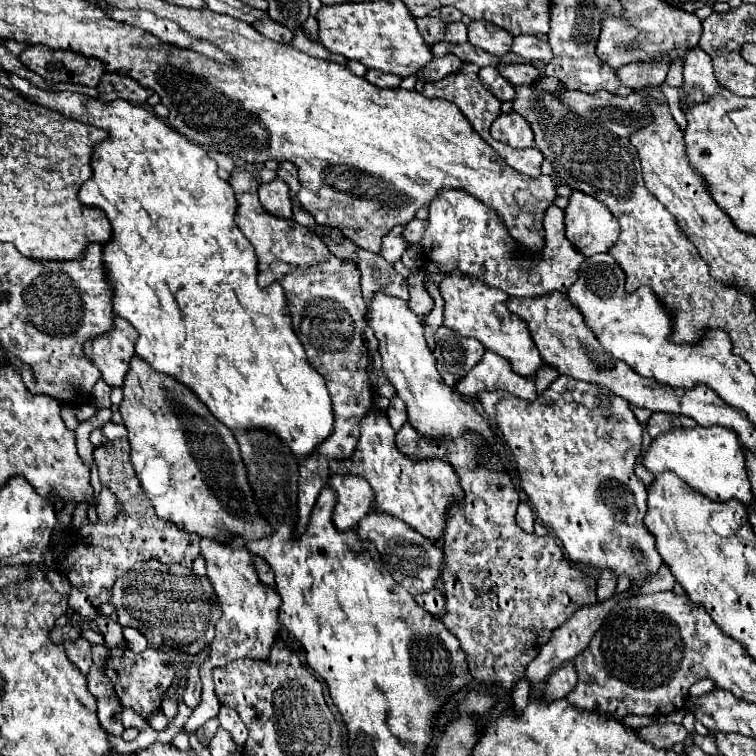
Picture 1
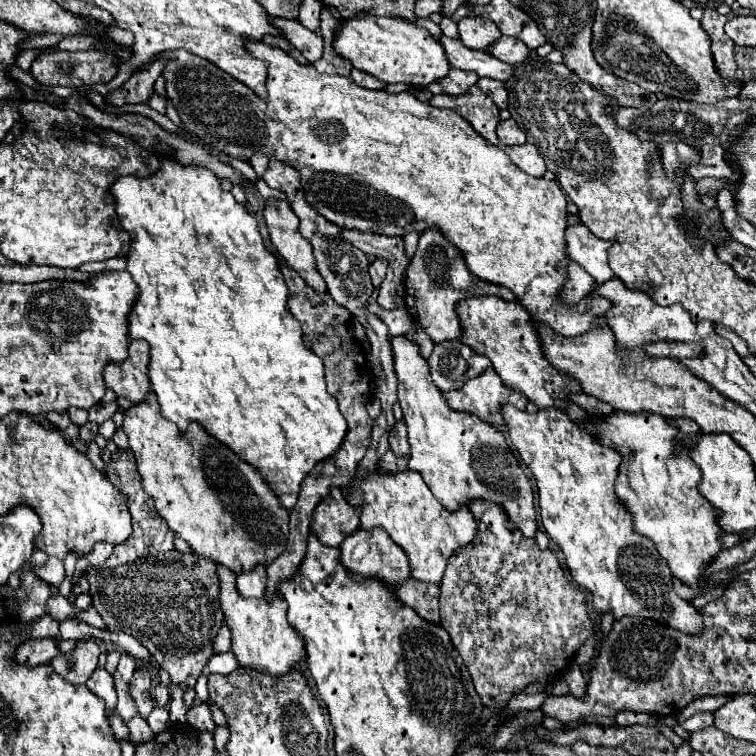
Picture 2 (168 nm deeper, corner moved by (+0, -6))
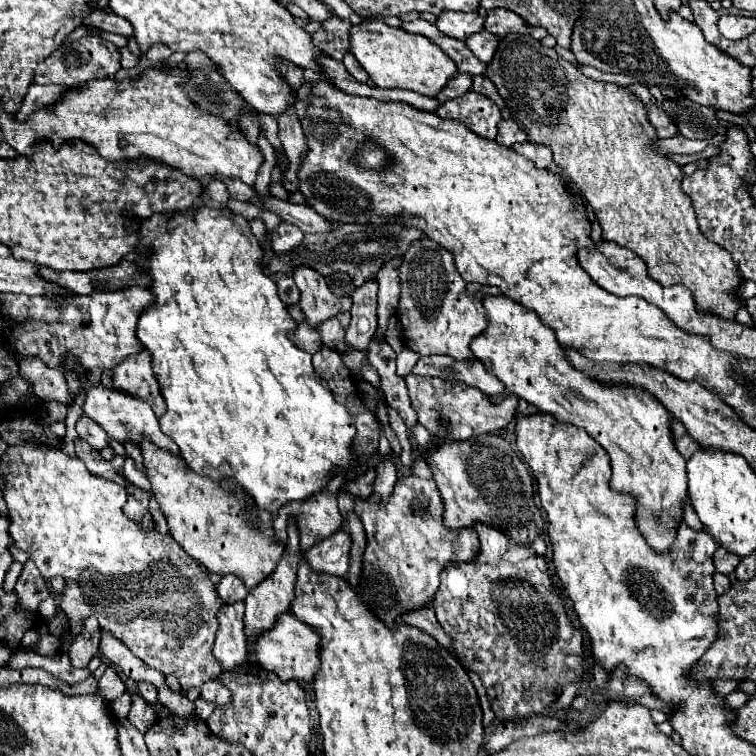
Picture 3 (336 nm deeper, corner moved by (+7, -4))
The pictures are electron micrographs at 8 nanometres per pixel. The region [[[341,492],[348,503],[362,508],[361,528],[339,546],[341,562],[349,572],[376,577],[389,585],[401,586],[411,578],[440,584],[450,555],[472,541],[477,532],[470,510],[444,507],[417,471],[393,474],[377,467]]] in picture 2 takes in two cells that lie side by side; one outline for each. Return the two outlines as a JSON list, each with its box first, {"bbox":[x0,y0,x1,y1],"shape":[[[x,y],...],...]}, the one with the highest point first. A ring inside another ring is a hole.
[{"bbox":[341,467,477,584],"shape":[[[377,467],[359,482],[341,488],[341,492],[348,503],[362,508],[361,528],[371,530],[380,527],[386,530],[389,537],[404,549],[410,561],[412,578],[426,583],[440,584],[450,555],[472,541],[477,532],[470,510],[465,506],[455,510],[444,507],[417,471],[393,474]]]},{"bbox":[339,527,412,586],"shape":[[[376,527],[371,530],[359,528],[349,535],[339,546],[341,562],[349,572],[360,574],[365,577],[382,579],[389,585],[401,586],[411,580],[412,574],[410,561],[404,549],[389,537],[386,530]]]}]

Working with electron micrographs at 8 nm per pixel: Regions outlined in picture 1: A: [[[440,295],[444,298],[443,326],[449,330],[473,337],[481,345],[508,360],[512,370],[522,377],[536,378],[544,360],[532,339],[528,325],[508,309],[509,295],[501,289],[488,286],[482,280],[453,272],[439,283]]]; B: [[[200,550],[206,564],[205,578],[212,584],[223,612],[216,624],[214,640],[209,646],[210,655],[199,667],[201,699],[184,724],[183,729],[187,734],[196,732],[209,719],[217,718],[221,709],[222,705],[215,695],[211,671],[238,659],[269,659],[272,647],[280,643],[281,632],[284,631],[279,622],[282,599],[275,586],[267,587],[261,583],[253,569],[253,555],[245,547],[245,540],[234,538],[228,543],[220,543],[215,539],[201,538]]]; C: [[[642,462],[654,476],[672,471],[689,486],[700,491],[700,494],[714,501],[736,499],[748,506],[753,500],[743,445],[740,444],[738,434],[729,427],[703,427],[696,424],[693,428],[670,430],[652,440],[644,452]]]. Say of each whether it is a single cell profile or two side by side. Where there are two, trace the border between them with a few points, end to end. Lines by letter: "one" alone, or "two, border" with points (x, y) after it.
A: one
B: one
C: one

